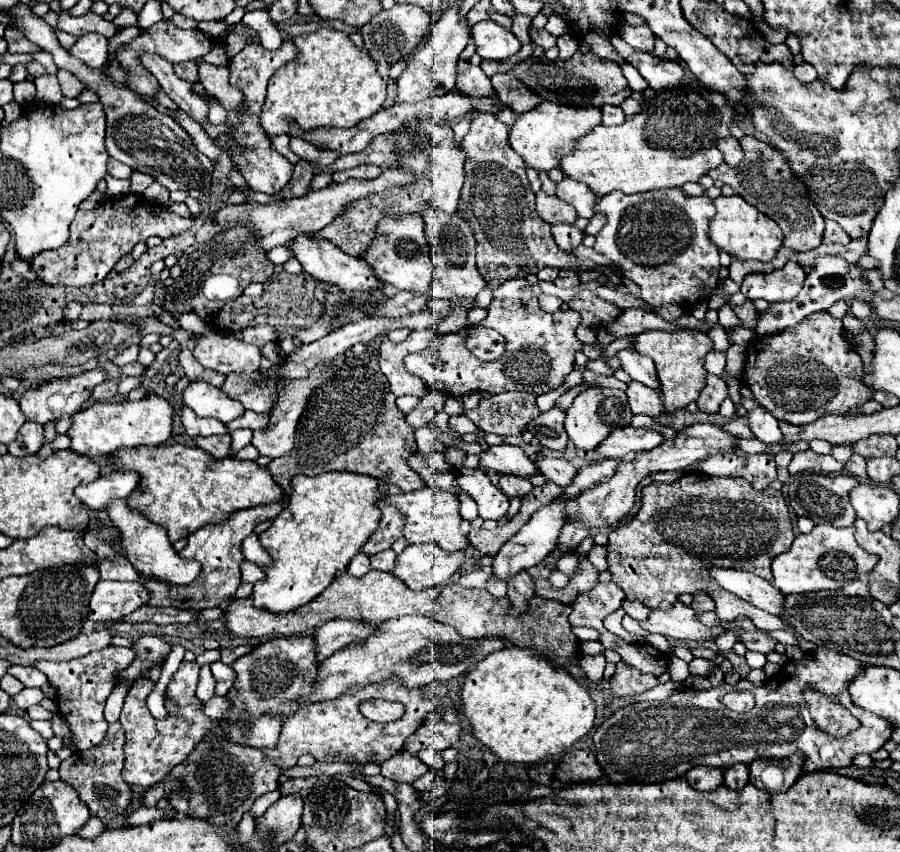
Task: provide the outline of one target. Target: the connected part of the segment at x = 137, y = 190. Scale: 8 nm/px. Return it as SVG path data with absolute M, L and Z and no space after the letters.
M132 172L130 182L132 182L132 188L134 188L134 194L142 194L154 182L154 178L148 176L148 174L142 174L142 172Z

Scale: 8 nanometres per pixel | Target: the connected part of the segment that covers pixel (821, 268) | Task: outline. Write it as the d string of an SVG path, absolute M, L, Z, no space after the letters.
M816 256L814 262L816 262L814 270L806 276L804 286L794 300L778 302L772 308L764 311L755 328L759 336L782 332L786 326L798 324L800 320L810 316L812 312L828 310L834 302L838 302L842 298L854 298L854 296L856 298L868 298L868 296L872 296L872 292L884 288L880 284L880 276L876 276L876 272L872 272L872 270L862 272L856 268L856 264L848 264L840 256Z

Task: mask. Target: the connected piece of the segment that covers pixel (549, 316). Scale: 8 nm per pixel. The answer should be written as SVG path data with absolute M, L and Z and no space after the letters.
M512 278L512 280L506 280L502 286L494 288L494 298L492 298L492 304L488 306L488 316L480 322L480 326L490 326L506 338L506 352L502 354L502 358L498 358L494 362L482 362L482 360L474 358L464 346L466 336L462 330L456 334L438 334L436 340L432 340L426 350L408 354L404 358L404 366L410 374L420 376L428 384L428 388L434 388L446 396L462 396L462 394L470 394L476 390L478 392L486 390L490 394L500 394L500 392L508 392L508 390L524 390L524 392L532 392L532 394L540 396L544 392L560 388L564 384L566 376L574 370L574 354L582 350L582 342L576 338L578 324L580 324L580 314L576 314L572 310L544 312L538 304L538 298L534 296L528 280Z

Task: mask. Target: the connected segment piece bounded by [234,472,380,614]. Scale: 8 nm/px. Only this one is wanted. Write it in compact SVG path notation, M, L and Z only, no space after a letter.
M328 472L320 476L294 476L292 478L292 496L290 504L282 510L282 514L272 522L272 528L258 536L264 550L270 554L272 564L264 566L264 580L254 584L240 584L234 598L248 598L252 592L252 600L256 608L264 608L272 614L288 614L298 610L300 606L312 602L318 594L322 594L336 576L346 572L350 560L360 552L360 544L368 540L368 536L376 530L380 522L380 510L376 508L378 498L378 480L370 476L356 476L352 472Z

